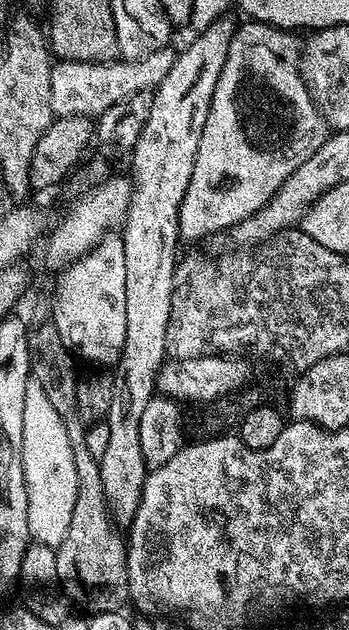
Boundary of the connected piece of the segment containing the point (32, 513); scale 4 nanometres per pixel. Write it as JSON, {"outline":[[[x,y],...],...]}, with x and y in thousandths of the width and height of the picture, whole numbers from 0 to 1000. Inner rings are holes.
{"outline":[[[95,600],[74,606],[74,644],[63,644],[63,740],[80,849],[106,863],[163,871],[178,854],[189,854],[189,840],[212,816],[212,797],[223,792],[223,751],[212,741],[212,714],[201,714],[186,671],[155,651],[152,640],[140,640],[117,608]]]}

